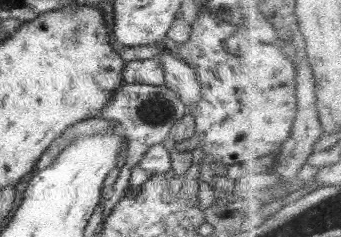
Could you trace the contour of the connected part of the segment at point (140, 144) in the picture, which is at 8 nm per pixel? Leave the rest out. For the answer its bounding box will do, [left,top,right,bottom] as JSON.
[93,84,188,218]

